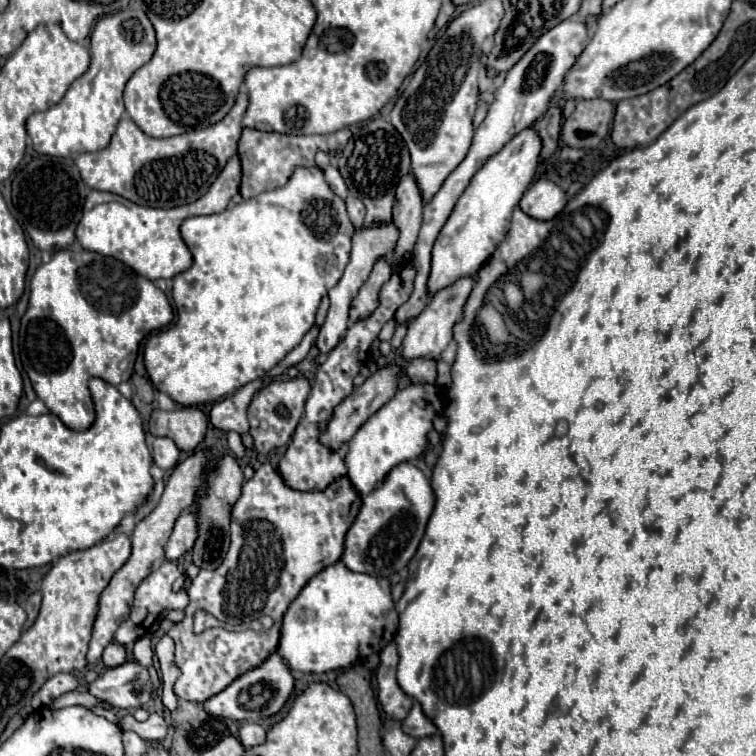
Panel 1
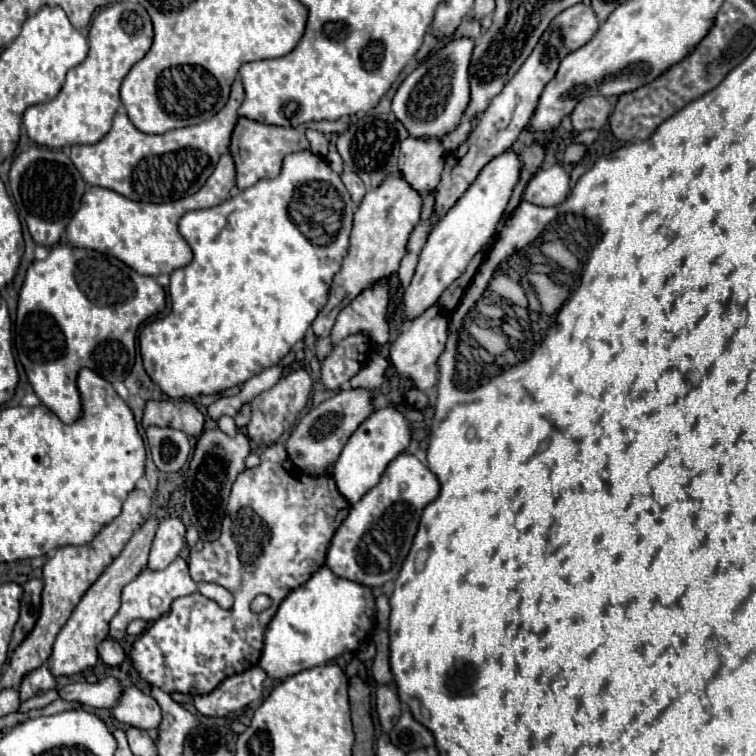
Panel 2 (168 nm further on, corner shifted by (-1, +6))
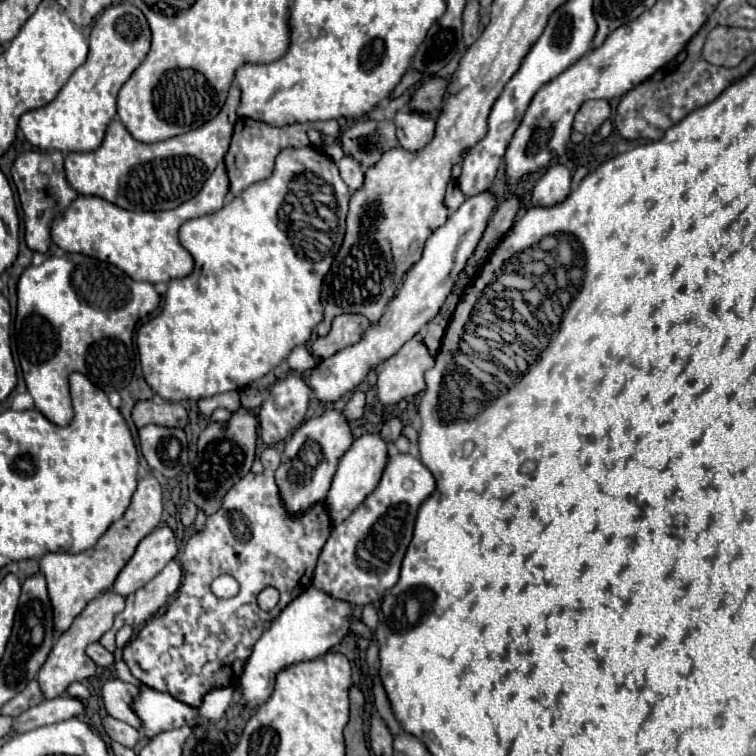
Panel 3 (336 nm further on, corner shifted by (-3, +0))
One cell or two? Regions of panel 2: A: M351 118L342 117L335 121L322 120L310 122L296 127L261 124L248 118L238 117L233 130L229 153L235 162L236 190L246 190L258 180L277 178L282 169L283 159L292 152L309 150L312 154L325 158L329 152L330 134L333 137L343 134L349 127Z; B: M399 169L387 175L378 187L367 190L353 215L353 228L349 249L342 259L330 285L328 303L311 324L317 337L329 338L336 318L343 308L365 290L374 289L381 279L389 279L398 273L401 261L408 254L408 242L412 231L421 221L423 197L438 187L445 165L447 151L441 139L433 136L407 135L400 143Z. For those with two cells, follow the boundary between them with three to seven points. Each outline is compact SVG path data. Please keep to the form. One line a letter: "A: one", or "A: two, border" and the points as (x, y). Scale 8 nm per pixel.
A: two, border (328, 136), (317, 129), (309, 128), (304, 133), (309, 149)
B: two, border (399, 169), (404, 177), (423, 196)

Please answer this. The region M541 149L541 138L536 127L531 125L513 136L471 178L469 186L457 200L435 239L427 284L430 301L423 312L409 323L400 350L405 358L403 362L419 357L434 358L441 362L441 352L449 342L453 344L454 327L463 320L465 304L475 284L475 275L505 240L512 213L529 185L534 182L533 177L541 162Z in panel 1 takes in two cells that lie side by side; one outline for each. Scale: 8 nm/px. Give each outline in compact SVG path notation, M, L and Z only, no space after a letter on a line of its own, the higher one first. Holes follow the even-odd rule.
M534 125L516 134L473 175L467 189L461 194L447 222L435 239L432 251L431 273L427 288L429 295L453 284L461 276L475 277L483 263L495 253L505 240L512 213L518 207L529 185L534 182L541 159L542 141Z
M461 276L461 278L453 281L453 284L437 291L430 297L429 304L423 312L409 323L400 350L400 353L403 352L403 358L405 358L403 362L407 363L419 357L434 358L441 362L441 352L447 348L449 342L451 344L454 342L454 327L463 320L465 304L475 284L474 279L475 277L472 276Z

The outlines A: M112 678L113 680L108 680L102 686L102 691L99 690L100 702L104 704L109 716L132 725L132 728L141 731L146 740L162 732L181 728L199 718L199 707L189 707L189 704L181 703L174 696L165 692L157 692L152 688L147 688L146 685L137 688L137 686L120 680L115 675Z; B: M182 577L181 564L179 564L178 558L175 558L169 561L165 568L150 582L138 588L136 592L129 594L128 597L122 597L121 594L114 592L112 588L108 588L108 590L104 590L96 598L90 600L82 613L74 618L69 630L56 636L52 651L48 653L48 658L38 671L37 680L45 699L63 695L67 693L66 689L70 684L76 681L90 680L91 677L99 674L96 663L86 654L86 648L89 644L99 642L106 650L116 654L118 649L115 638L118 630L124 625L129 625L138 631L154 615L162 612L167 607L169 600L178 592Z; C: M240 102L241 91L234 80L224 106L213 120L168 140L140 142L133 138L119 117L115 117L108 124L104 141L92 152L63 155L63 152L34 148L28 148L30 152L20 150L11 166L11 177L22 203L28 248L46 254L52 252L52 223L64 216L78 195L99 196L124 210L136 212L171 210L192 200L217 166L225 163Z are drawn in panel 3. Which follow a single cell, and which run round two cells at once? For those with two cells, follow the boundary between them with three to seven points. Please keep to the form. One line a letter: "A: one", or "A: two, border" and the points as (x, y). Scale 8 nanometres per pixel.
A: two, border (139, 688), (139, 693), (133, 700), (131, 707), (141, 721), (141, 730)
B: two, border (125, 597), (123, 608), (113, 618), (111, 626), (99, 638), (99, 641)
C: two, border (65, 155), (63, 159), (65, 177), (69, 185), (78, 194)

